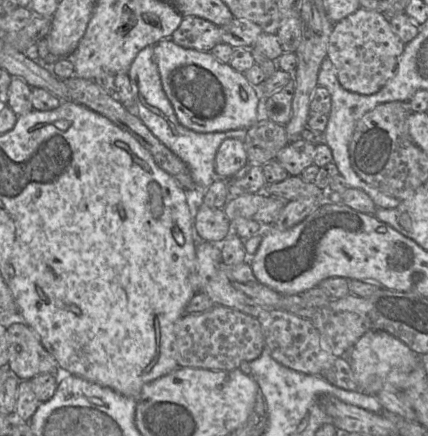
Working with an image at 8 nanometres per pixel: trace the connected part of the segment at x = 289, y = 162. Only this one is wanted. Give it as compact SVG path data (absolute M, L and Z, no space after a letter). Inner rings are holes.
M298 138L283 148L276 159L290 176L300 176L307 167L314 164L315 147Z

